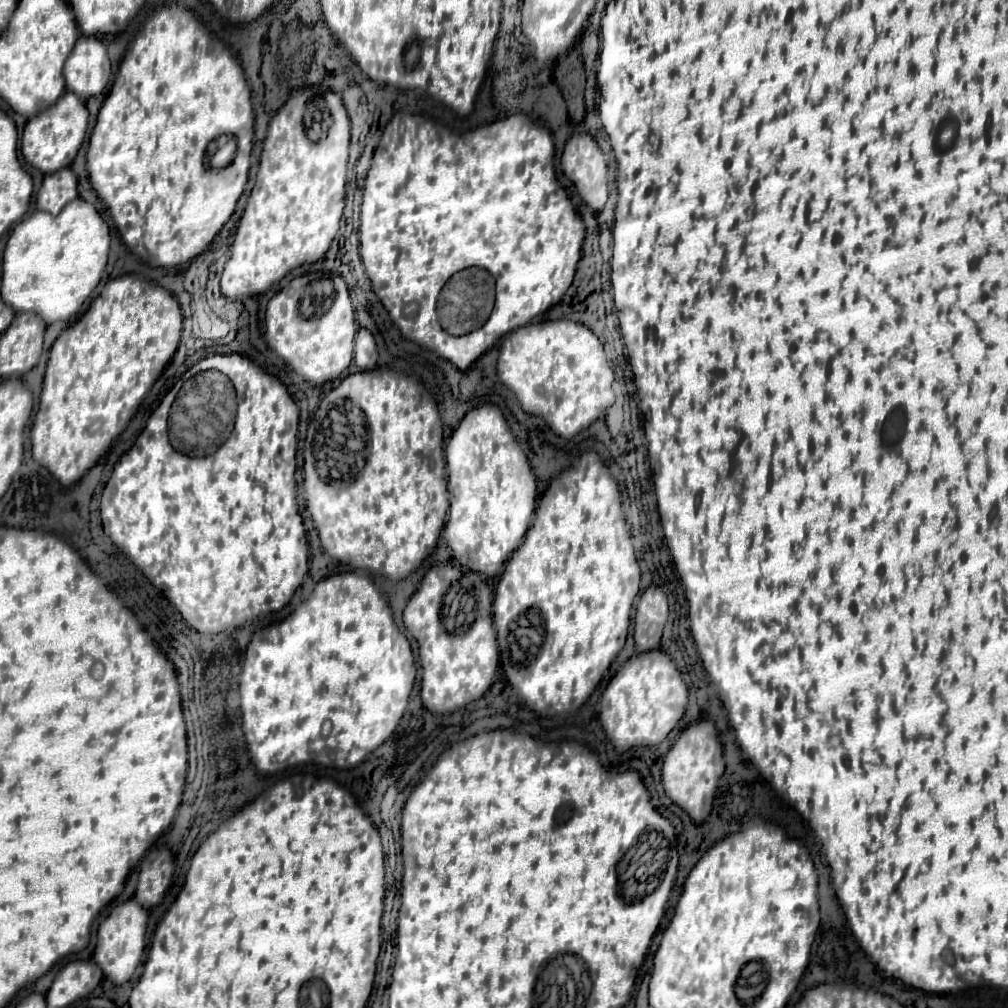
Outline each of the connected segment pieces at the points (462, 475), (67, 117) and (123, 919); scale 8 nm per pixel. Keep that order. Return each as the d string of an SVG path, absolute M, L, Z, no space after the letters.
M493 403L471 409L453 431L447 447L447 481L449 481L449 519L445 541L463 569L473 569L485 577L501 573L503 563L521 545L531 525L537 479L519 439L513 435L501 409Z
M65 91L55 105L43 109L41 113L37 113L27 121L21 137L21 153L25 161L37 167L41 173L53 173L57 169L69 167L85 139L87 123L89 123L89 111L85 101L77 97L73 91Z
M135 899L115 905L107 915L107 919L101 921L97 929L97 947L93 953L93 961L101 967L103 975L113 983L121 985L133 977L135 967L139 965L145 949L145 927L147 927L147 909L139 905Z

